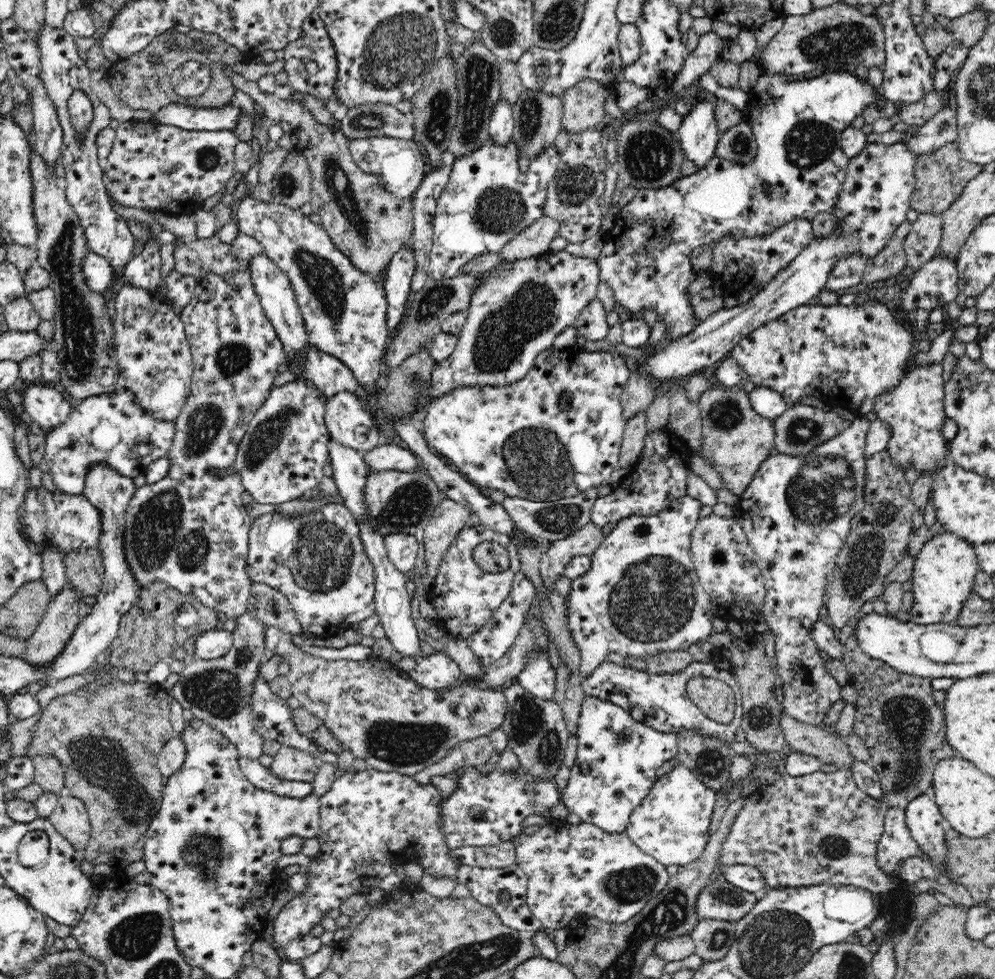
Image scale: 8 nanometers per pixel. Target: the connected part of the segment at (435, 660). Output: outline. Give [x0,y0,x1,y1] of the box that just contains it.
[407,652,461,690]

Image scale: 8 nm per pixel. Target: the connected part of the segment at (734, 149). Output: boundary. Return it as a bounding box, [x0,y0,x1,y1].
[715,120,757,166]

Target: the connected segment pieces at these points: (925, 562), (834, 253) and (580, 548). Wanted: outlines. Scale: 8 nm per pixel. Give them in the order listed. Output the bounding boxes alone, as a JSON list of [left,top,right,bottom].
[[909,530,979,625],[639,140,917,381],[540,520,606,590]]

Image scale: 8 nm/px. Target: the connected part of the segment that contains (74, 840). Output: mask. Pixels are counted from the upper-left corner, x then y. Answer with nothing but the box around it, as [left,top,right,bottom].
[47,793,91,850]

